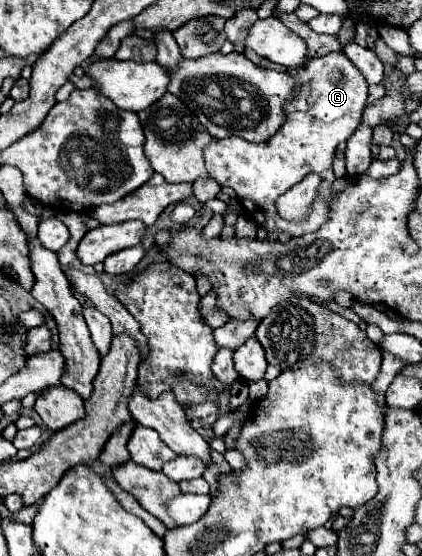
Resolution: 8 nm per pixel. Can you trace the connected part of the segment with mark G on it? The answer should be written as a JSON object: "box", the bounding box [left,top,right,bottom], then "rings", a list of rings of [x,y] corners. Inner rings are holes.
{"box":[203,53,367,237],"rings":[[[331,53],[325,57],[317,57],[317,59],[309,59],[303,67],[291,71],[287,69],[295,79],[297,79],[297,97],[291,99],[291,103],[287,103],[287,123],[283,127],[279,127],[279,131],[265,143],[249,143],[245,139],[239,137],[227,137],[227,139],[213,139],[205,149],[203,149],[203,157],[205,157],[205,167],[209,171],[209,175],[219,183],[219,185],[227,185],[231,189],[235,189],[237,199],[245,211],[247,217],[255,219],[255,223],[265,229],[267,233],[289,233],[291,237],[301,237],[305,233],[313,233],[317,231],[331,213],[331,185],[335,181],[333,175],[333,159],[335,159],[335,149],[339,143],[347,141],[353,131],[359,127],[359,119],[363,113],[363,107],[367,105],[367,79],[365,75],[343,55],[343,53]],[[307,173],[317,173],[321,175],[323,183],[319,187],[319,195],[313,203],[313,211],[309,213],[309,217],[303,223],[291,223],[279,217],[277,209],[275,209],[275,201],[279,195],[283,195],[287,189],[291,189],[295,183],[299,183]]]}

